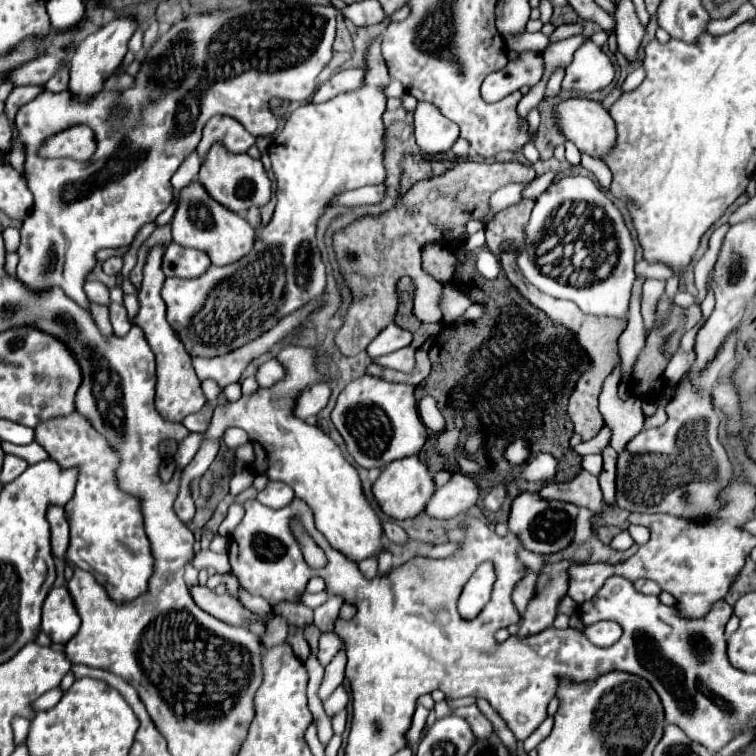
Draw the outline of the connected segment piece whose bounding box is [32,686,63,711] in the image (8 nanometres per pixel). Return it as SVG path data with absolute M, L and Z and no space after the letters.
M60 686L46 692L44 695L39 697L33 704L32 707L35 711L47 710L54 707L61 699L63 692Z

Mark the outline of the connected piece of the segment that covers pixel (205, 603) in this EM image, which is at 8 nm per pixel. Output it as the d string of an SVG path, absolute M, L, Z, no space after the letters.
M205 585L194 586L191 589L191 596L199 608L226 624L246 628L250 622L264 622L264 618L250 612L238 598L230 594L218 596Z

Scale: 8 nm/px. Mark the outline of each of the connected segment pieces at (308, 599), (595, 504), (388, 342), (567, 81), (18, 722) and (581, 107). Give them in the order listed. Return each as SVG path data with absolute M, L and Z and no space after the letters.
M304 592L302 596L300 596L300 602L304 604L304 606L308 606L308 608L318 608L320 604L324 604L324 600L328 598L328 594L326 592L318 592L318 594L310 594L310 592Z
M582 470L574 480L570 480L568 488L564 486L564 490L558 484L546 484L540 490L540 496L548 500L572 502L576 506L584 506L592 510L594 514L602 512L602 492L598 486L598 478L586 470Z
M390 324L376 336L376 340L372 340L372 344L366 348L366 352L372 358L376 358L376 356L396 352L400 348L406 348L406 346L410 346L410 342L412 342L412 332L402 330L396 324Z
M586 40L584 48L574 52L574 60L566 68L562 88L592 92L606 88L612 80L614 80L614 66L610 58L592 40Z
M16 716L12 720L12 728L14 734L14 743L19 746L27 738L30 727L30 720L20 716Z
M568 98L568 100L562 100L554 112L554 122L556 122L556 128L558 132L576 144L576 148L580 152L586 152L594 158L602 158L608 148L612 148L614 140L616 140L616 128L614 128L614 120L610 118L608 110L596 102L596 100L588 100L588 98Z

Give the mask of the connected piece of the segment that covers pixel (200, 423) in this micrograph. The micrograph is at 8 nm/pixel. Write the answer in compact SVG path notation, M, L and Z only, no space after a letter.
M206 404L200 414L190 414L182 424L184 424L190 432L200 432L200 434L204 434L206 428L208 428L208 424L210 424L212 412L214 412L214 406L212 406L212 404Z

